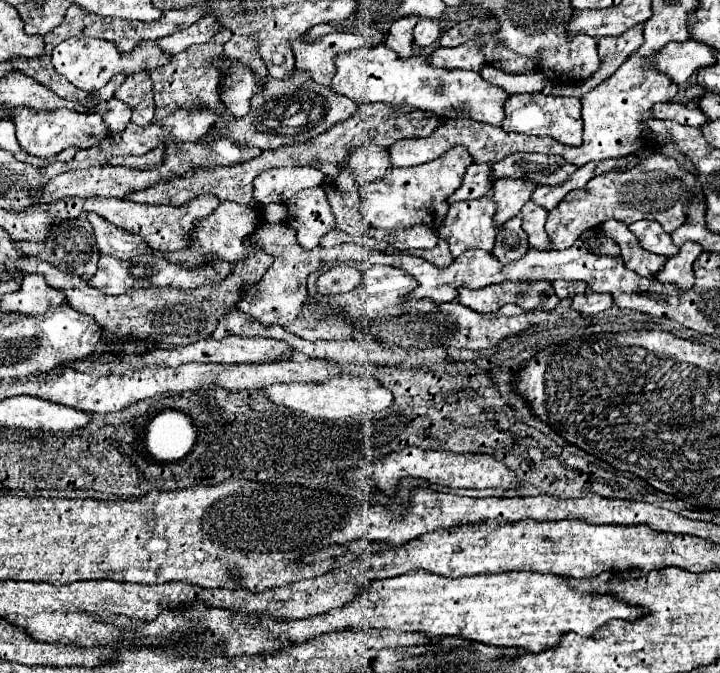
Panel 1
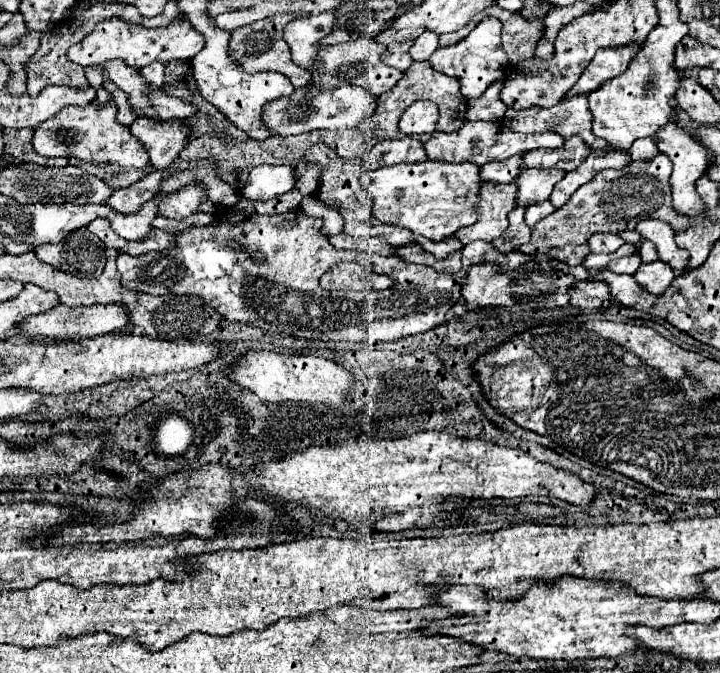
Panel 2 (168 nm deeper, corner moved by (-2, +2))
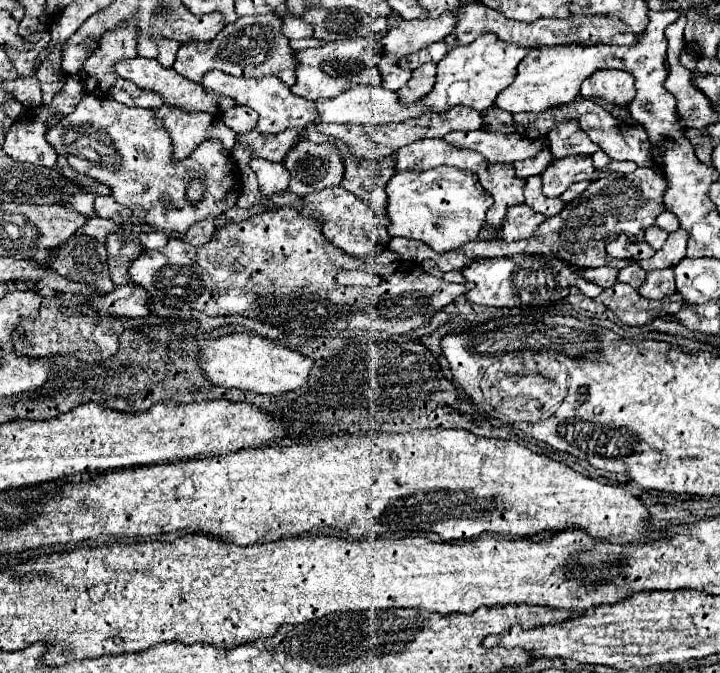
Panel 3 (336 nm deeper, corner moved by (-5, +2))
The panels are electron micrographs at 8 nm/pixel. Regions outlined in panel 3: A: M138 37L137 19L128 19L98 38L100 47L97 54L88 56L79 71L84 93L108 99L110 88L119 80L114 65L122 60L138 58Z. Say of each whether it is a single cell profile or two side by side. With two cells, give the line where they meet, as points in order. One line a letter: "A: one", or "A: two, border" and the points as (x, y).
A: one

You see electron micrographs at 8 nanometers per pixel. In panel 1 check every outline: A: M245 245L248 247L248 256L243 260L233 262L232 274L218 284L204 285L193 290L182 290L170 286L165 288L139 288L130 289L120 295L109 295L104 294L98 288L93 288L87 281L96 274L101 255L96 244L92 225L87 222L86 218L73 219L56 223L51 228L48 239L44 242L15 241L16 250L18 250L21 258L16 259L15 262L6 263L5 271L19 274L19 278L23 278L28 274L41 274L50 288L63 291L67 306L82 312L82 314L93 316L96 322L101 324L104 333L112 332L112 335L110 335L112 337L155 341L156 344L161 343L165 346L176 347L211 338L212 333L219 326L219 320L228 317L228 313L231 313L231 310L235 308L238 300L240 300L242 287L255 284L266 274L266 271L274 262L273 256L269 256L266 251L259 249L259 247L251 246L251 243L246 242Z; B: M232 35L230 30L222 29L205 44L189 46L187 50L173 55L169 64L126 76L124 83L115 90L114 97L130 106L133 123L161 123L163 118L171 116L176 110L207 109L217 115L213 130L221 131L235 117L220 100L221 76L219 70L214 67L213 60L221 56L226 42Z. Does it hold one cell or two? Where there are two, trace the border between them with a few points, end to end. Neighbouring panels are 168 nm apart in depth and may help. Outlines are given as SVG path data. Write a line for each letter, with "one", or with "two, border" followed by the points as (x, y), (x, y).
A: two, border (21, 257), (33, 255), (47, 261), (62, 271), (79, 275), (86, 279)
B: two, border (149, 71), (154, 100), (153, 122)

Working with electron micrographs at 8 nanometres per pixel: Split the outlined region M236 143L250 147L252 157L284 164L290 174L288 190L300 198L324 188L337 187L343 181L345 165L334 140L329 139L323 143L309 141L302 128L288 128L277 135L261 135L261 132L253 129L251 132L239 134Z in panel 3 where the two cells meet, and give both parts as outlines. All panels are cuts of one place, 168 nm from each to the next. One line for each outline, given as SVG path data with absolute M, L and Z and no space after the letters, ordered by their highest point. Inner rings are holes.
M288 128L277 135L261 135L253 129L251 132L239 134L236 143L244 144L252 149L252 157L262 157L275 163L283 162L285 155L305 134L302 128Z
M302 135L300 140L289 150L288 155L285 155L282 164L290 174L288 190L300 198L324 188L337 187L341 185L344 178L345 165L339 149L331 139L328 142L316 143L309 141L307 135Z

